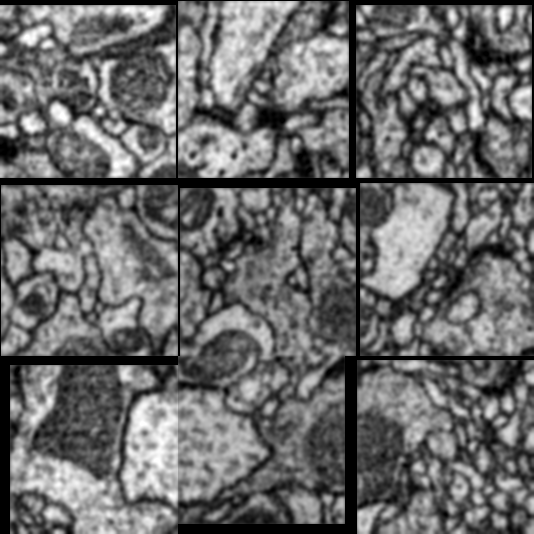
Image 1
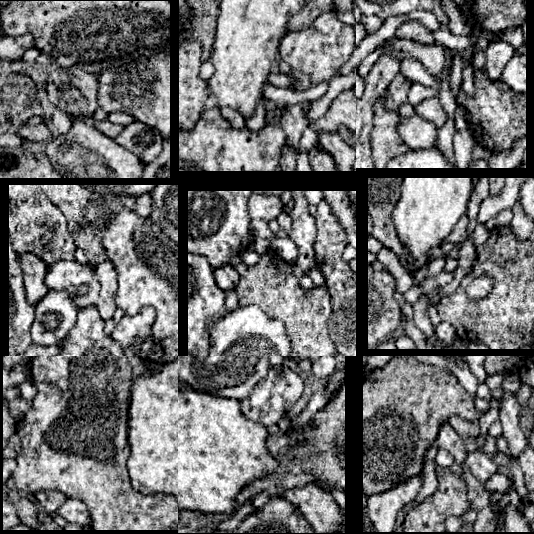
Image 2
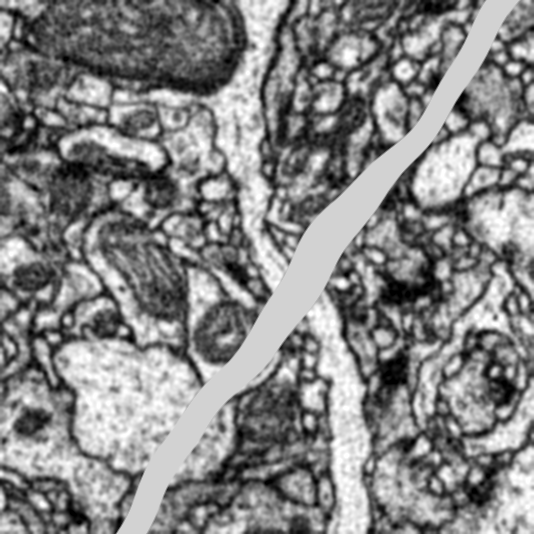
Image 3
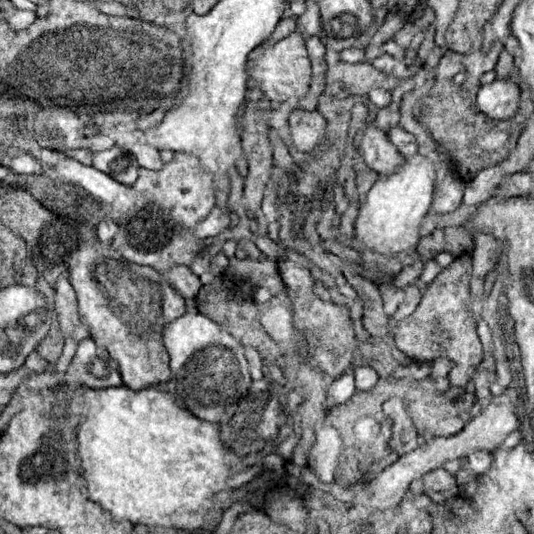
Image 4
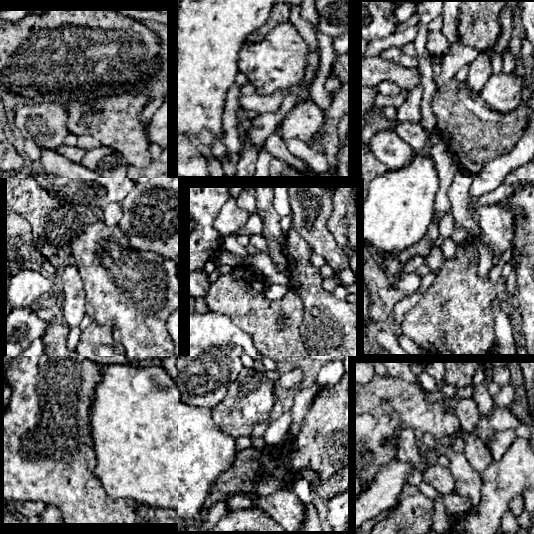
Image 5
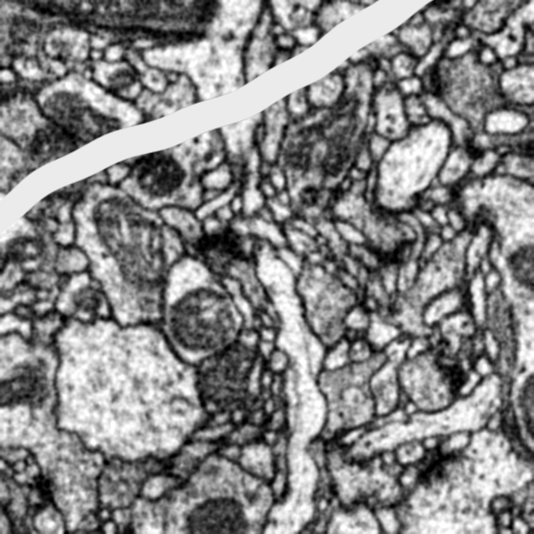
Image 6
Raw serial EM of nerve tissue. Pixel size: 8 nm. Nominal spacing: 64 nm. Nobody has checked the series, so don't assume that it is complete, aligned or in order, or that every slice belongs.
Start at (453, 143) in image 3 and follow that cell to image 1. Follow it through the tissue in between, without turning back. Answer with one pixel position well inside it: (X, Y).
(422, 212)

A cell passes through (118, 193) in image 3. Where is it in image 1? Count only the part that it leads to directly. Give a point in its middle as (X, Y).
(127, 198)

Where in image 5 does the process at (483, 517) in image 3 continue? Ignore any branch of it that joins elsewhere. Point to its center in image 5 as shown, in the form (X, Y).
(519, 471)

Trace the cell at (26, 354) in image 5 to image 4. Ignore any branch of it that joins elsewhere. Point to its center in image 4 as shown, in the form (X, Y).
(34, 362)

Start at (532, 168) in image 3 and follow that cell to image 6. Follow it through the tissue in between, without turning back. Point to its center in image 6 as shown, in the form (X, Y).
(531, 169)

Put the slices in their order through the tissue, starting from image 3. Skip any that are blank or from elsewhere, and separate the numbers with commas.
3, 6, 4, 5, 2, 1

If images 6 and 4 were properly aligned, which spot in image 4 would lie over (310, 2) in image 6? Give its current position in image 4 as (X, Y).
(298, 64)

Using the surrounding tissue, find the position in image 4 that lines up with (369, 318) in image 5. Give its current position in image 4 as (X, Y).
(362, 331)

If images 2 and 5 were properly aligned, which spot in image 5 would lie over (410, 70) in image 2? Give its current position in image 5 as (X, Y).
(390, 94)

